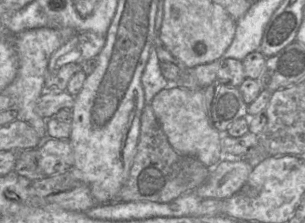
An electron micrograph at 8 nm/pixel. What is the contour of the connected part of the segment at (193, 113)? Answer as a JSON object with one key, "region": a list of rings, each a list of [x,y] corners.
{"region":[[[169,85],[154,96],[151,107],[161,129],[175,151],[197,158],[208,168],[213,168],[224,158],[221,148],[223,134],[213,127],[208,118],[203,90],[189,90]]]}

